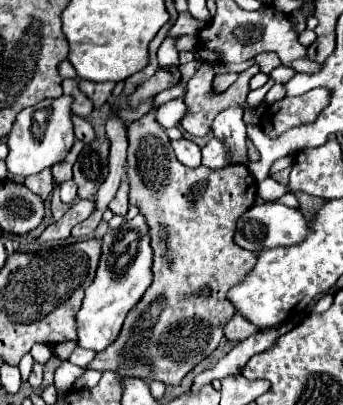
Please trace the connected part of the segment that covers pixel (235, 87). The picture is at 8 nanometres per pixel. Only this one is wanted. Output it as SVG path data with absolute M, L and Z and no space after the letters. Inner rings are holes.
M201 66L200 70L190 78L190 82L188 82L188 92L186 92L186 96L184 96L184 104L186 104L186 114L184 114L184 118L180 120L180 126L188 132L188 134L192 134L192 136L206 136L208 134L208 130L210 130L210 126L212 126L212 120L216 118L216 114L218 112L222 112L222 110L226 110L226 108L230 108L230 106L240 106L240 108L244 108L244 122L246 124L260 124L260 118L256 116L256 110L254 108L248 108L248 102L246 102L246 96L248 96L248 92L250 92L250 88L248 88L248 82L250 82L250 78L254 76L258 72L258 66L250 66L248 70L244 70L240 76L238 76L238 80L226 90L226 92L222 92L222 94L216 94L216 92L211 92L211 87L209 85L209 75L213 72L212 66Z

